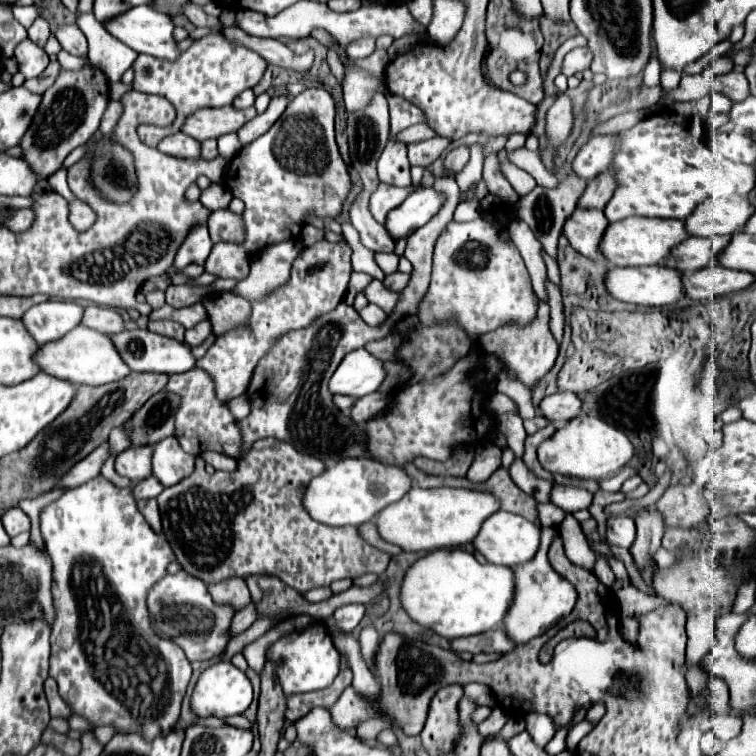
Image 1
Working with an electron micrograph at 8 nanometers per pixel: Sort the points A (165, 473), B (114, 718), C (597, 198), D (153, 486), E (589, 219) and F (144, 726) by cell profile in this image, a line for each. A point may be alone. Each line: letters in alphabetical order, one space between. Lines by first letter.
A
B F
C
D
E

